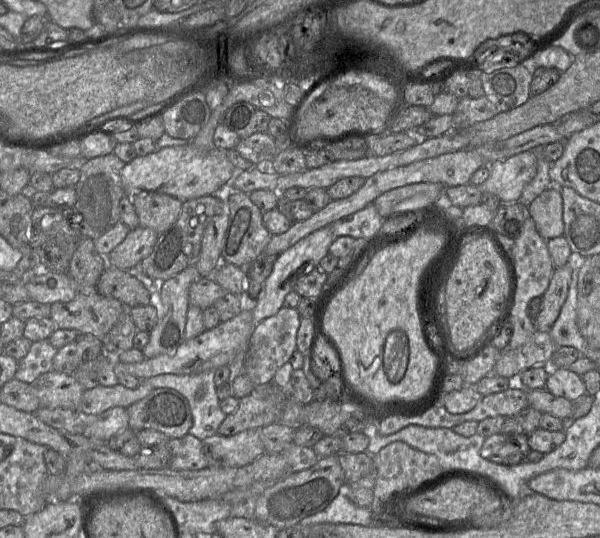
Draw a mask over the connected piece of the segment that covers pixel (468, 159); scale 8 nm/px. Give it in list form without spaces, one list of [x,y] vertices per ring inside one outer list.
[[[467,148],[442,154],[434,158],[413,162],[405,166],[377,172],[367,178],[363,186],[352,195],[339,200],[331,200],[324,208],[314,212],[309,219],[304,221],[295,221],[286,232],[278,235],[272,235],[272,238],[265,247],[263,254],[278,256],[280,253],[289,249],[302,238],[308,236],[314,231],[326,226],[331,226],[334,221],[349,216],[365,208],[369,204],[373,204],[374,200],[378,196],[389,190],[421,182],[440,183],[445,186],[445,188],[449,186],[468,184],[470,183],[472,174],[485,165],[488,164],[475,148]]]

